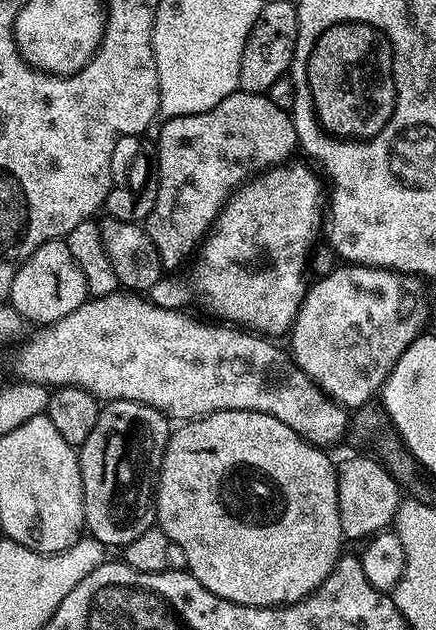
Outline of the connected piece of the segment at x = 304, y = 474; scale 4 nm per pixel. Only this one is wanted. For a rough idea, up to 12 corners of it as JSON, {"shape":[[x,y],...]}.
{"shape":[[250,409],[170,432],[156,524],[216,597],[343,556],[324,448]]}

